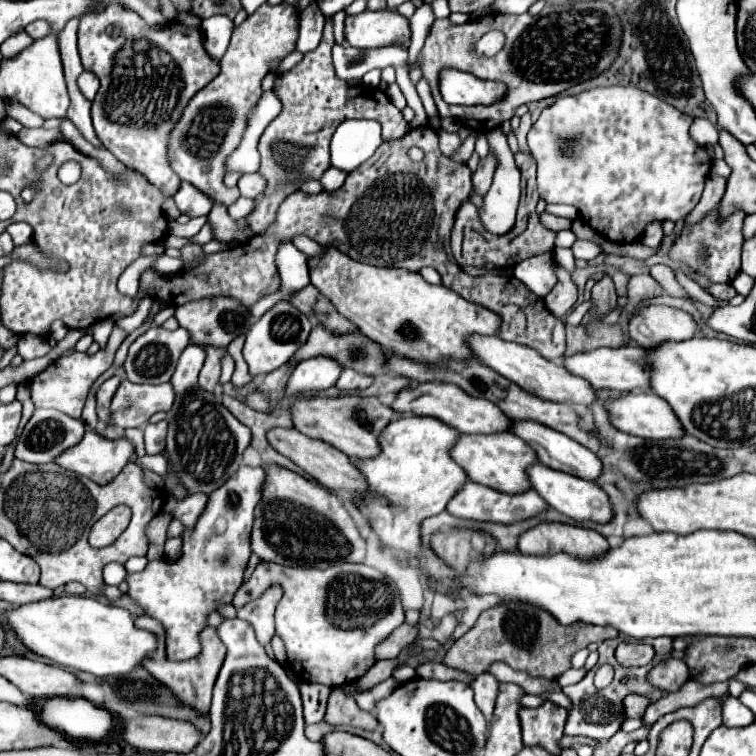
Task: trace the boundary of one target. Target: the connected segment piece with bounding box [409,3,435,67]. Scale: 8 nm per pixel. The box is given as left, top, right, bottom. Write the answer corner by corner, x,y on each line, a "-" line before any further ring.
423,3
409,19
411,23
411,47
409,47
409,67
415,63
417,53
420,53
430,28
435,20
433,9

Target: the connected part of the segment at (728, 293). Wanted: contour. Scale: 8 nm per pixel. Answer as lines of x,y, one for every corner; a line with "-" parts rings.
709,285
707,291
715,297
715,299
721,299
721,301
729,301
737,295
737,291
733,291
731,285

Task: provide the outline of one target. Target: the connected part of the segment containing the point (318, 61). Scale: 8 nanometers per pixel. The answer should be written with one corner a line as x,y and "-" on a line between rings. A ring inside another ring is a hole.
327,21
319,47
311,53
305,53
303,61
297,67
293,67
289,73
277,79
275,93
283,101
283,111
265,129
259,141
259,153
261,153
259,173
267,179
267,189
263,195
255,199
257,207
247,217
253,235
265,233
275,223
277,207
283,203
285,197
295,193
301,183
309,179
321,179
323,173
331,167
329,141
335,133
335,127
345,119
379,121
383,127
383,141
403,139
409,133
409,123
403,119
402,112
389,101
389,97
381,89
365,87
363,83
349,87
345,81
337,79
331,63
333,43
335,43
333,25
331,21
-
375,105
377,105
377,115
373,115

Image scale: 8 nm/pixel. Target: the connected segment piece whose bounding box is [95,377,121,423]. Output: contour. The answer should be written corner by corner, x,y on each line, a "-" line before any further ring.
111,377
107,379
95,393
95,399
97,399
97,411
99,411
99,419
103,423
109,421
109,405
111,405
111,397
115,395
117,387
119,387
121,379
119,377

